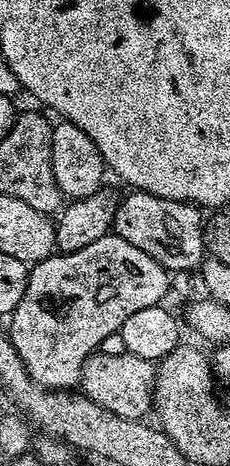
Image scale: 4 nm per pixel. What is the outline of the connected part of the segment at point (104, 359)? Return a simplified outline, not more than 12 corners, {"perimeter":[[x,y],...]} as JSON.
{"perimeter":[[98,350],[83,361],[81,391],[97,406],[143,420],[156,365]]}

